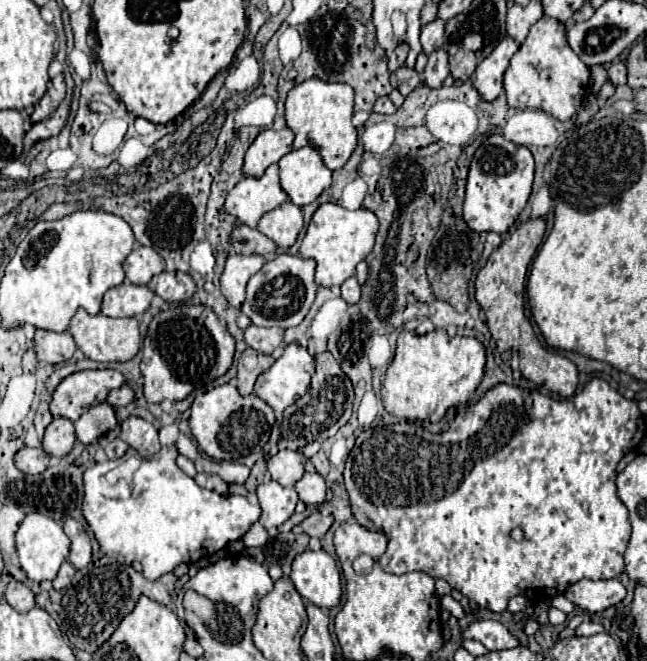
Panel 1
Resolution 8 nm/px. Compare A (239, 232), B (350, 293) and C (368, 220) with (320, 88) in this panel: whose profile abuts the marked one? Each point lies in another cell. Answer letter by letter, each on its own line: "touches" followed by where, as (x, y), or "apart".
A: apart
B: apart
C: apart

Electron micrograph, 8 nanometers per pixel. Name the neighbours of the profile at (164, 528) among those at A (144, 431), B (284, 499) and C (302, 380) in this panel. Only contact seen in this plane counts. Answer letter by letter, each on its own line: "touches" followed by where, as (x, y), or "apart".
A: touches (149, 456)
B: touches (260, 508)
C: apart

